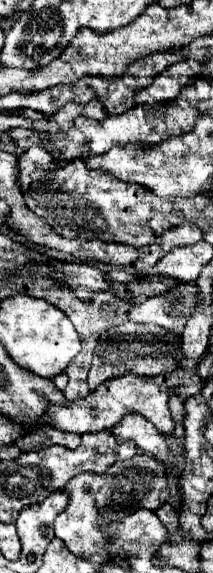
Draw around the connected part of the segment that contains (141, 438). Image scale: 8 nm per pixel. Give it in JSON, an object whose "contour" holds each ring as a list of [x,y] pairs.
{"contour":[[[126,416],[120,424],[112,428],[112,434],[116,434],[118,440],[134,440],[138,448],[144,448],[160,462],[164,462],[166,472],[174,470],[174,462],[168,456],[168,444],[164,436],[158,434],[156,428],[148,420],[144,420],[144,416]]]}

